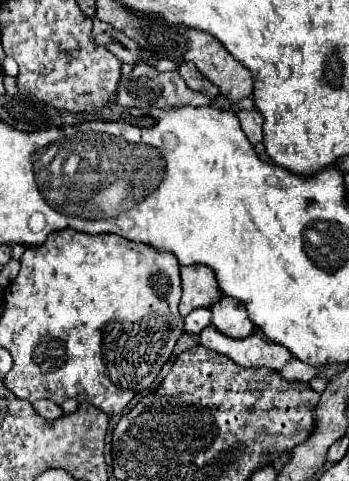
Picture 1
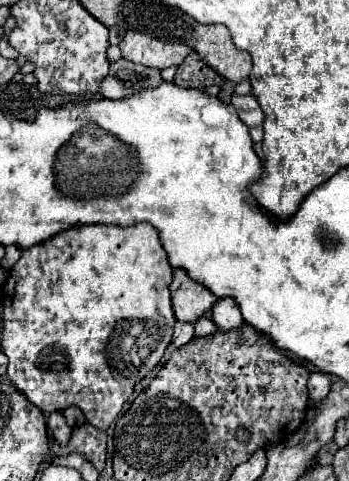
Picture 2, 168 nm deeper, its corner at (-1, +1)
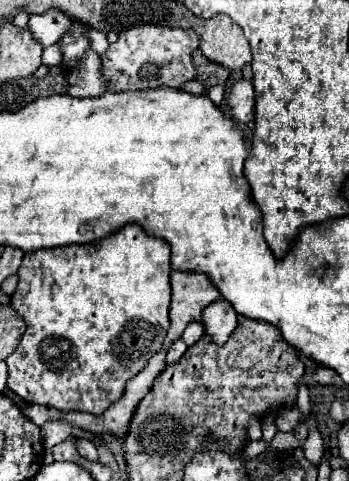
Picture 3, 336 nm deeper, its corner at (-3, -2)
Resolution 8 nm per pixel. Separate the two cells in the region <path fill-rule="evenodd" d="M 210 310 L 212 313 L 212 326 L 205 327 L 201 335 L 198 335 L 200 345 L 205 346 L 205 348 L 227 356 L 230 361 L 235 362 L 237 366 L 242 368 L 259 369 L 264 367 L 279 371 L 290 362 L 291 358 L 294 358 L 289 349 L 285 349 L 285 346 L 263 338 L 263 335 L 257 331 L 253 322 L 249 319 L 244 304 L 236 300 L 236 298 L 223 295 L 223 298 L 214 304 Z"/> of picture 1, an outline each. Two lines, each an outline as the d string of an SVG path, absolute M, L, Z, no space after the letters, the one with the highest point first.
M223 295L223 298L214 304L210 310L212 326L222 334L241 339L257 332L257 328L249 319L244 304L236 298Z
M207 326L198 337L200 345L227 356L242 368L264 367L279 371L294 358L289 349L264 339L259 331L247 338L235 339L222 334L213 326Z

